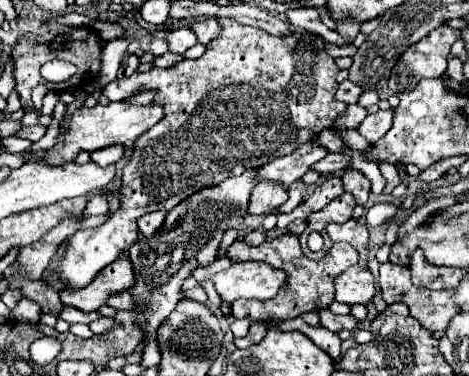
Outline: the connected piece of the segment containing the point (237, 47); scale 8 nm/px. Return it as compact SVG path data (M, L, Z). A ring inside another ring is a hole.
M218 19L218 23L222 23L222 33L206 47L206 53L198 59L184 59L168 69L156 69L152 67L150 71L146 73L134 73L126 79L114 79L110 85L104 87L104 95L110 99L110 101L120 101L124 97L130 97L130 95L136 95L142 93L142 91L156 91L156 97L154 97L154 105L162 105L164 109L164 117L162 121L158 121L150 131L146 131L144 135L138 137L138 141L134 143L132 147L132 157L130 161L126 163L124 167L124 175L122 175L122 187L120 187L120 209L116 213L112 213L102 225L94 227L94 229L84 229L84 231L76 231L70 239L68 239L68 247L64 251L64 255L54 255L52 261L50 261L50 267L58 267L58 275L54 275L50 269L44 271L44 277L50 285L62 289L62 287L86 287L94 275L98 271L102 271L106 265L110 265L112 261L116 261L130 245L134 245L134 241L138 239L138 225L136 225L136 219L144 213L150 213L150 211L170 211L170 207L176 207L182 199L194 195L194 191L200 191L200 189L206 189L206 187L212 187L228 177L236 177L236 175L242 175L244 171L248 169L258 169L266 163L270 163L272 159L278 159L278 157L284 157L284 155L290 155L292 151L296 151L300 145L308 145L314 141L314 137L324 131L324 129L332 129L336 119L346 113L348 105L346 103L340 103L334 99L336 91L338 91L338 83L336 83L336 73L340 71L334 63L334 59L326 53L324 49L324 39L318 37L318 35L288 35L288 37L274 37L274 35L268 35L266 31L258 29L258 27L250 27L250 25L240 25L236 19Z

